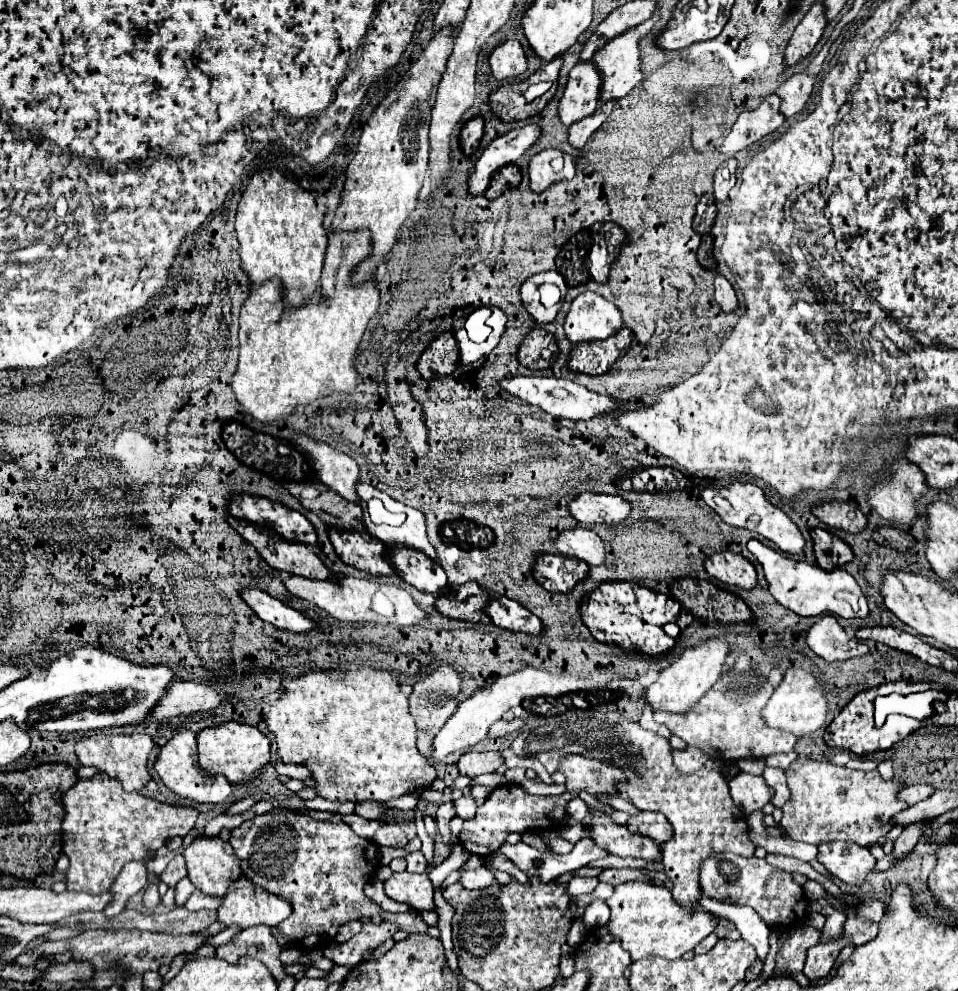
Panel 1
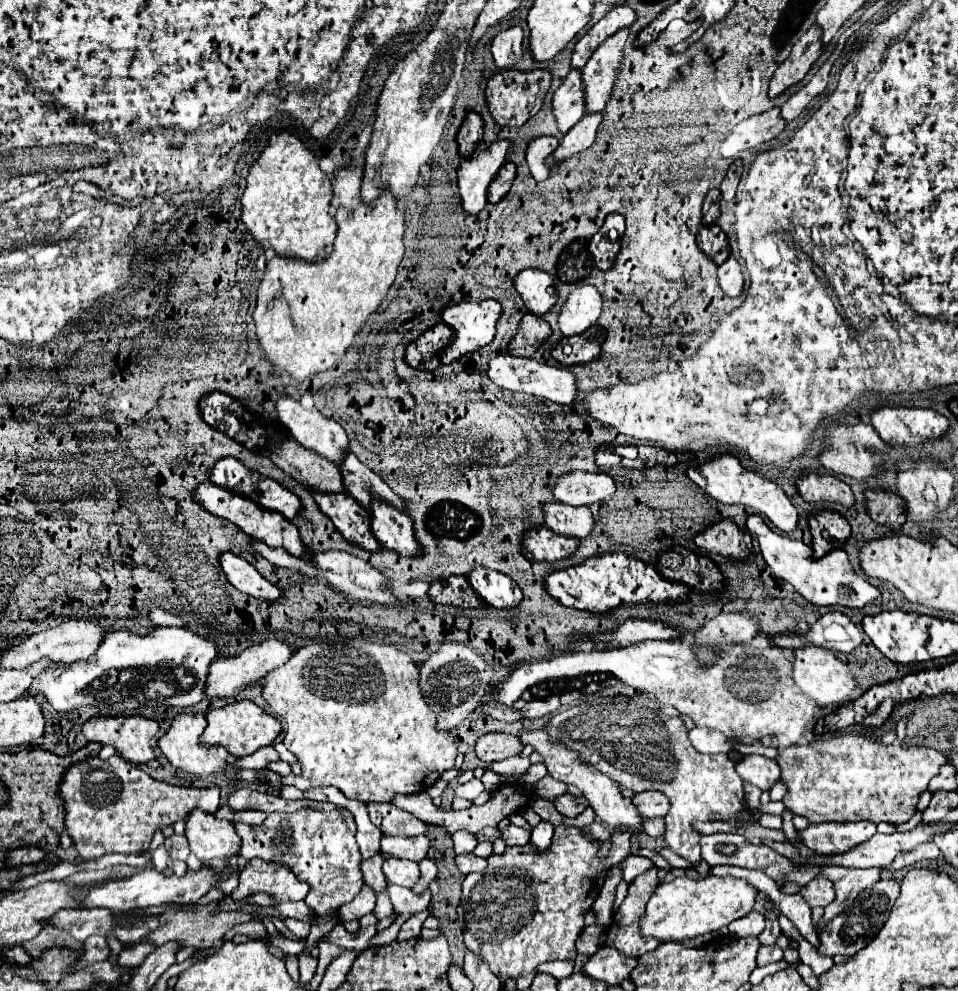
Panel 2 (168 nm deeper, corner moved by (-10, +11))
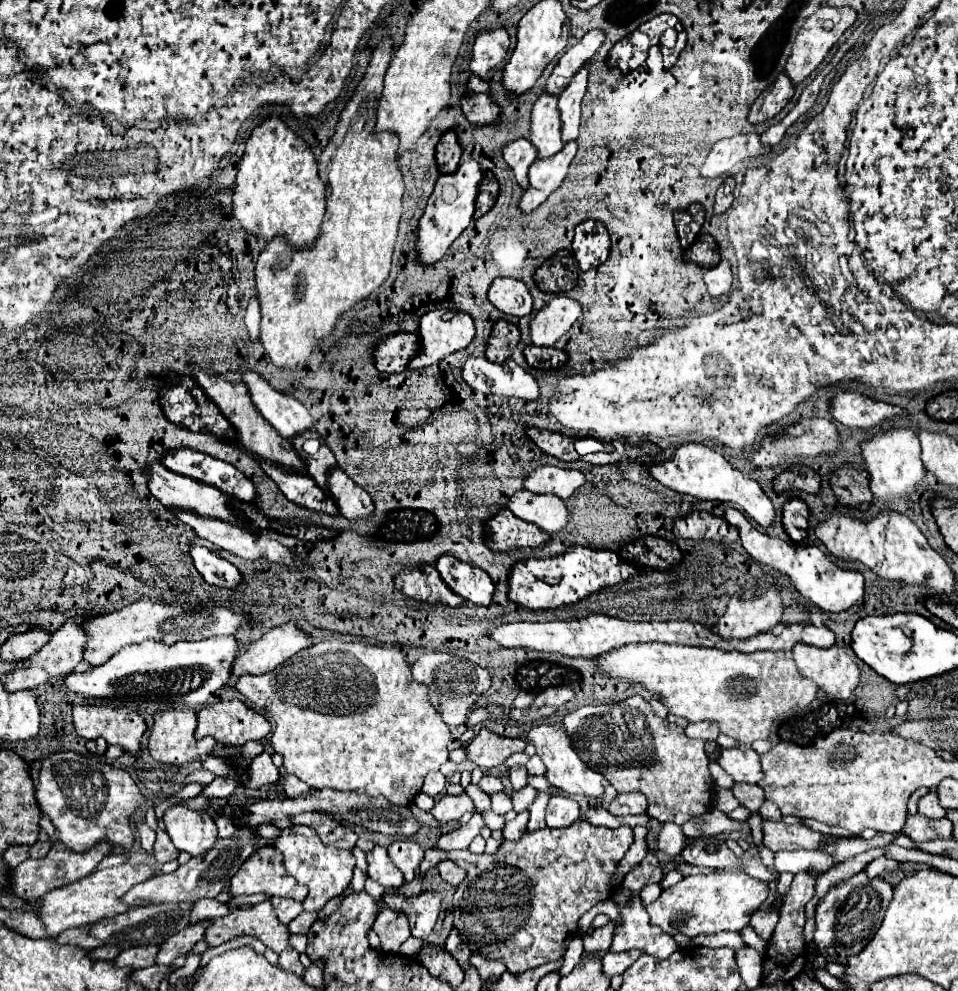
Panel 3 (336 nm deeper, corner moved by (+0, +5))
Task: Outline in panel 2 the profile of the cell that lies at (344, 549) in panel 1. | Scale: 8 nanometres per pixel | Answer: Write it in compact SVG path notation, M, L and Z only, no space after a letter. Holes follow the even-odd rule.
M314 493L314 499L322 513L332 519L332 523L346 541L352 541L352 545L358 545L370 553L382 549L370 529L370 513L362 509L358 501L346 497L344 493Z

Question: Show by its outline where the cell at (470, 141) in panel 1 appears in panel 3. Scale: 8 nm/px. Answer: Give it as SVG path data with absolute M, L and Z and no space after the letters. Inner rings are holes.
M446 131L438 145L436 145L436 163L440 173L452 173L458 169L458 161L460 161L462 149L456 141L456 133L454 131Z

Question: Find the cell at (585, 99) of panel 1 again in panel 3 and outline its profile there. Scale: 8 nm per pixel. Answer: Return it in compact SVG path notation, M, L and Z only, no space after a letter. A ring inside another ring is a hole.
M542 93L536 107L532 107L530 141L538 151L538 159L546 159L564 147L560 139L560 113L556 101L556 97Z

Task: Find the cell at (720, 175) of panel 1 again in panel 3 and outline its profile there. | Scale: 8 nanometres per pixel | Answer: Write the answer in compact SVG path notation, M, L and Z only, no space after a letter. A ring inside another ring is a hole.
M724 185L718 189L718 193L716 193L716 201L714 201L714 213L716 213L716 215L724 213L724 211L732 205L732 195L726 195L722 189L724 189Z

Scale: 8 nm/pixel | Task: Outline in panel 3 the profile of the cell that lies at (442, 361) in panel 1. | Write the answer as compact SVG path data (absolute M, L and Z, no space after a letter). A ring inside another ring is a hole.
M414 333L386 335L372 351L374 365L384 373L402 373L408 367L410 359L416 355L418 347L420 339Z

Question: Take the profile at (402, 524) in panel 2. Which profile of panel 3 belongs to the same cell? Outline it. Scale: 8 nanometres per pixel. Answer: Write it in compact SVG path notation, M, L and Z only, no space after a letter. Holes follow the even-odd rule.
M332 467L328 471L328 491L332 499L336 499L340 515L348 519L370 517L374 511L370 495L362 487L358 487L340 467Z

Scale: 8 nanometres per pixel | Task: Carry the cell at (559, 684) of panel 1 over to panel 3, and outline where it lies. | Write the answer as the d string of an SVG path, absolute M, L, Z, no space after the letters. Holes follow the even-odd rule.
M642 643L600 655L598 665L610 677L640 683L652 695L662 695L672 715L686 717L690 723L704 719L720 723L720 731L742 745L768 739L775 723L805 712L818 693L816 683L796 671L790 651L740 653L680 643Z

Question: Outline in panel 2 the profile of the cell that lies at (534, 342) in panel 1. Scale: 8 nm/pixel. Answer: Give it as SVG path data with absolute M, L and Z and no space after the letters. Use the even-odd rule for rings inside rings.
M526 313L516 337L510 341L508 351L516 357L534 357L540 345L552 335L550 323L534 313Z

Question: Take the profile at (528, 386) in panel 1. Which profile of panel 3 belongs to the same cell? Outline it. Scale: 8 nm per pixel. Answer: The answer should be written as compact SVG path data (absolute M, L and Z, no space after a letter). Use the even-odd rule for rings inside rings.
M468 357L462 365L462 379L480 393L538 399L538 381L512 359L492 363L486 357Z

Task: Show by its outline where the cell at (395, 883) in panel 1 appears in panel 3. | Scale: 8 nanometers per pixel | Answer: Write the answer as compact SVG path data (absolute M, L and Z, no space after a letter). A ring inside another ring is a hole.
M374 845L372 851L366 853L366 861L368 861L368 877L378 881L380 885L388 887L388 889L398 889L402 887L404 879L402 879L402 873L394 867L394 863L390 861L388 857L388 851L386 847L380 847L380 845Z

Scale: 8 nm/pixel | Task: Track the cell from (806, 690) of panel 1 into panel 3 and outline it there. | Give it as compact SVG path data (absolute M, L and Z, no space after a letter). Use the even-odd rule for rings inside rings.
M798 643L792 655L800 673L838 701L846 701L860 683L860 667L838 645L820 649Z

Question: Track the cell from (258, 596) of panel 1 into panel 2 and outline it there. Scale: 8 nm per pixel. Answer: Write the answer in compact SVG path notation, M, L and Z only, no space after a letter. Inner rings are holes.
M224 553L220 557L220 565L228 581L242 593L264 601L278 601L282 597L282 591L276 585L272 585L268 579L264 579L246 559L234 553Z

